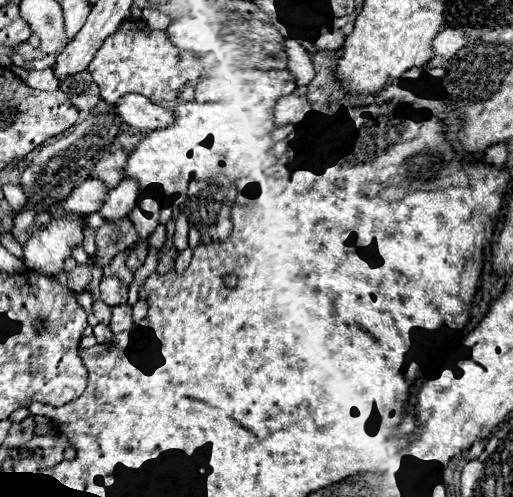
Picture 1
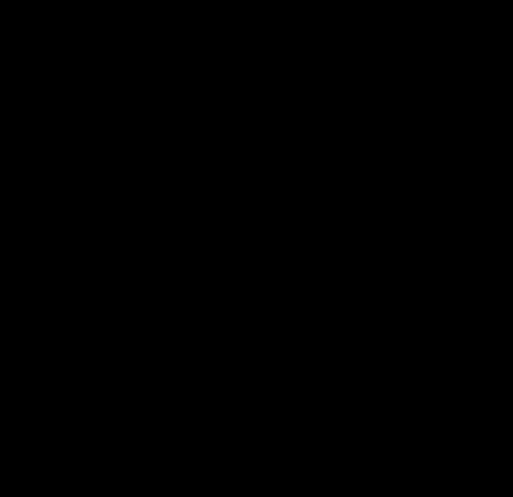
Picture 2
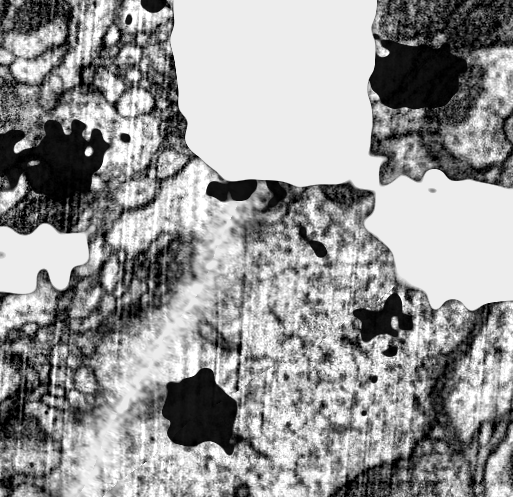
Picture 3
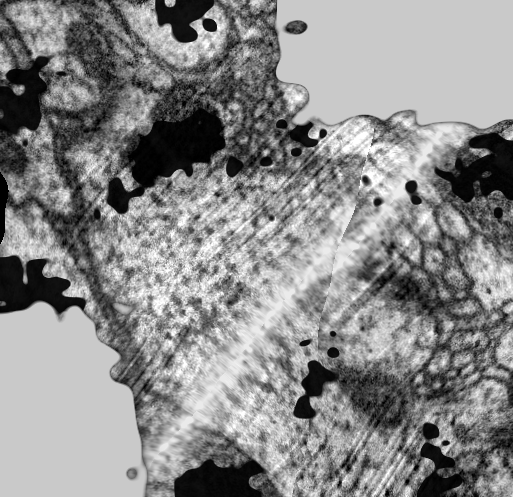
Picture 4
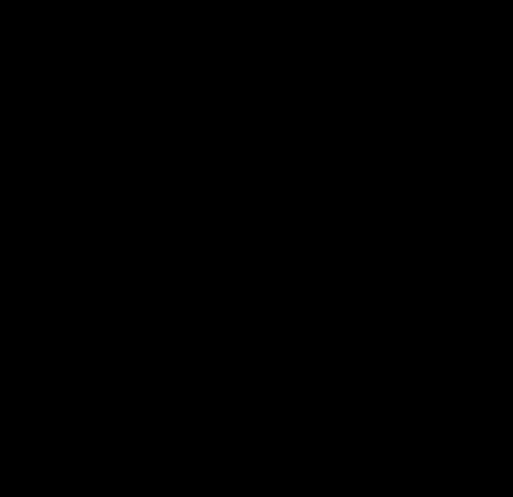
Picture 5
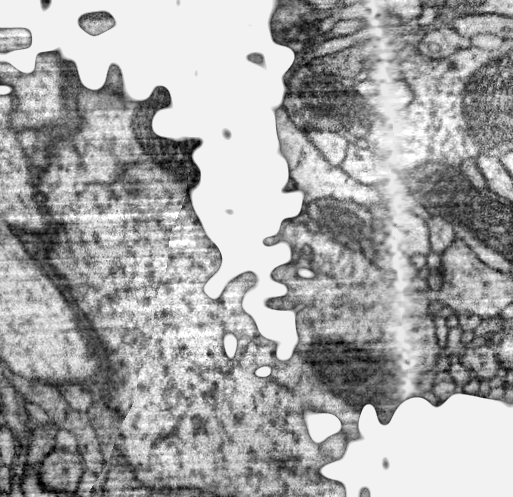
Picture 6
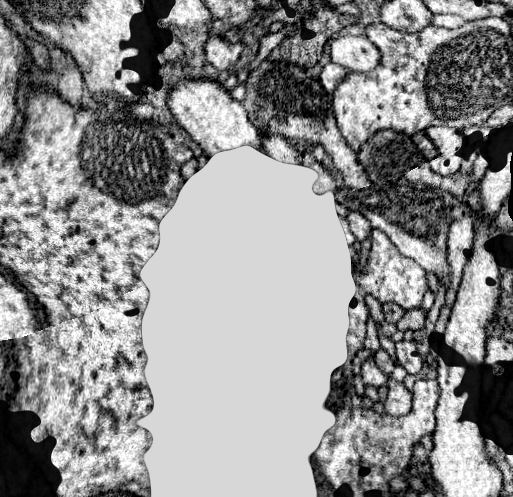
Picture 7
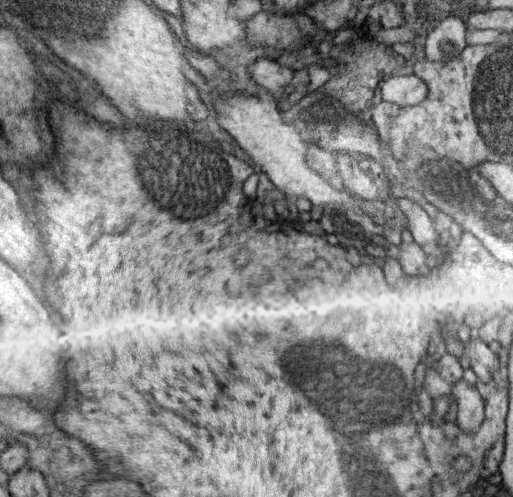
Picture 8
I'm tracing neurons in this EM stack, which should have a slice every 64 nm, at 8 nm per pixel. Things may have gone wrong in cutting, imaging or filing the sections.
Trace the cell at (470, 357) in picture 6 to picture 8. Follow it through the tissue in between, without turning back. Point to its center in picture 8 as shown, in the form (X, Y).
(482, 362)

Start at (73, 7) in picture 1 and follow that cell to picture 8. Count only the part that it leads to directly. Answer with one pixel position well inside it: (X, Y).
(448, 38)

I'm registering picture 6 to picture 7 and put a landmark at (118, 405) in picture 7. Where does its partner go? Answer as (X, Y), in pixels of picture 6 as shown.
(192, 408)

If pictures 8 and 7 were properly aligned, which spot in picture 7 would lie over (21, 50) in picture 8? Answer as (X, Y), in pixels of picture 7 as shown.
(0, 27)

